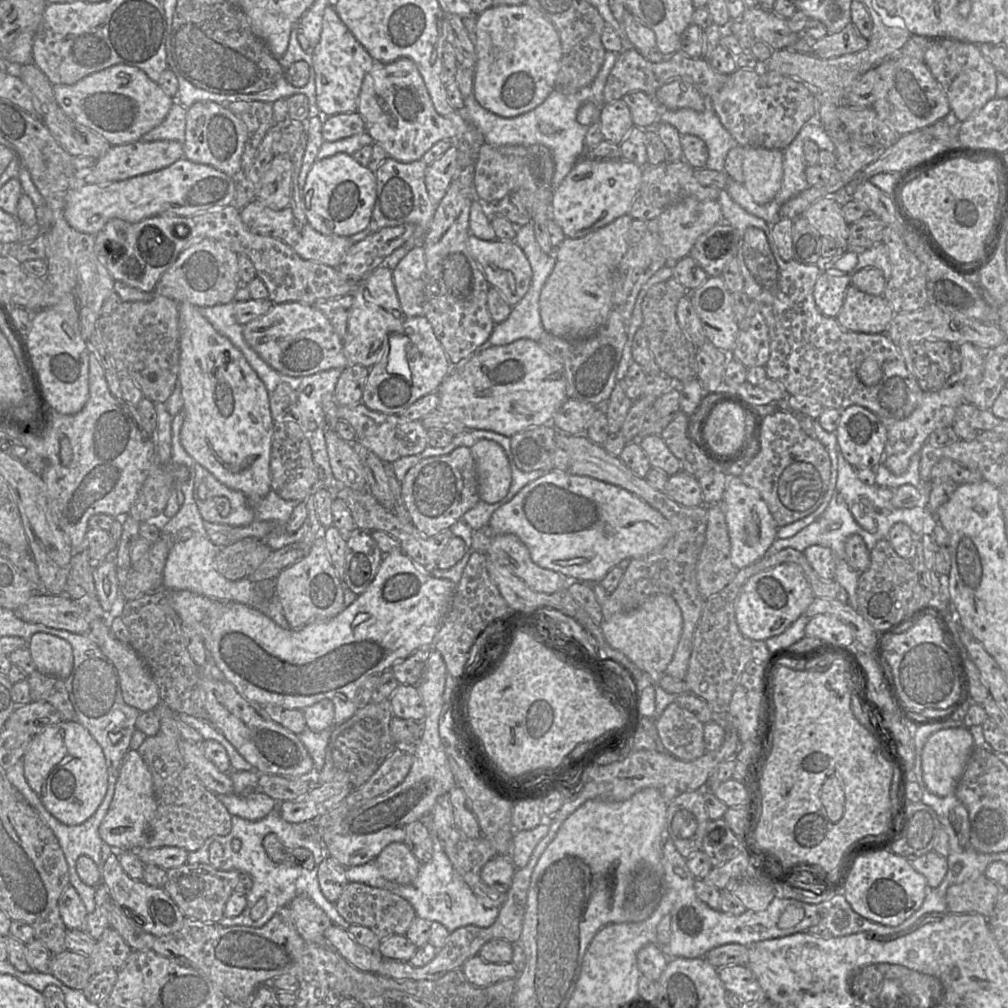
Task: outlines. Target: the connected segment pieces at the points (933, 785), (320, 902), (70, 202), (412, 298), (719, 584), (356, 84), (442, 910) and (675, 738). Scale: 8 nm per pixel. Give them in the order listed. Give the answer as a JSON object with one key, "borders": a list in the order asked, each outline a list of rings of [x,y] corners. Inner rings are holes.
{"borders":[[[[964,726],[941,729],[933,733],[927,739],[921,754],[922,777],[925,787],[939,797],[954,794],[974,746],[973,736]]],[[[276,811],[265,818],[251,821],[232,816],[232,829],[226,836],[209,838],[196,851],[190,852],[187,864],[210,863],[219,870],[236,870],[249,874],[253,880],[252,889],[246,894],[247,906],[237,917],[223,917],[218,921],[223,926],[264,926],[281,907],[287,906],[294,898],[305,896],[319,906],[330,918],[332,924],[347,928],[354,925],[346,922],[337,911],[335,904],[322,894],[317,878],[318,864],[329,856],[323,838],[316,839],[317,825],[311,820],[299,823],[285,821]],[[306,848],[314,857],[300,865],[293,856],[293,850]]],[[[181,158],[172,165],[141,176],[73,188],[65,196],[64,219],[69,226],[95,236],[111,219],[137,223],[154,216],[190,217],[218,211],[233,203],[234,179],[207,165]]],[[[422,247],[411,249],[392,269],[395,289],[407,317],[421,316],[426,288],[426,260]]],[[[719,505],[705,506],[708,507],[708,522],[696,578],[699,591],[703,597],[709,598],[726,587],[739,569],[731,562],[731,545],[724,512]]],[[[327,6],[324,10],[320,39],[311,55],[318,109],[326,116],[357,112],[362,83],[376,61],[341,21],[333,7]]],[[[434,844],[431,859],[420,864],[415,879],[407,885],[385,879],[373,861],[346,868],[349,882],[363,883],[375,888],[387,890],[407,900],[415,910],[416,916],[430,922],[444,925],[450,932],[465,926],[489,927],[496,921],[499,908],[486,908],[473,893],[452,863],[440,844]]],[[[670,703],[655,719],[663,749],[682,761],[692,761],[705,754],[704,724],[691,712]]]]}

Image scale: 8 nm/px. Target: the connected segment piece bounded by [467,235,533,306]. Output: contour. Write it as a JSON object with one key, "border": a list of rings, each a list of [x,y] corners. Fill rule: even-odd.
{"border":[[[470,236],[467,240],[469,252],[482,269],[490,288],[494,288],[511,306],[516,305],[529,291],[532,283],[532,268],[523,250],[515,243],[504,240],[485,241]]]}

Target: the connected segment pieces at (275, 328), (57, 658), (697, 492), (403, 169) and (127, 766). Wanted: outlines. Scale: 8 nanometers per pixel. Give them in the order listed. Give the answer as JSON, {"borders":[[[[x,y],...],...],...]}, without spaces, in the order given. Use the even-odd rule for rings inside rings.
{"borders":[[[[298,302],[274,304],[263,316],[243,326],[251,349],[275,371],[288,376],[309,376],[348,365],[342,338],[328,318],[313,306]]],[[[38,632],[27,639],[27,645],[36,671],[48,676],[67,678],[73,669],[71,644],[55,635]]],[[[685,471],[669,476],[663,493],[683,506],[704,504],[698,479]]],[[[387,157],[373,170],[376,178],[376,194],[371,220],[367,227],[370,234],[386,227],[410,224],[421,233],[423,242],[424,234],[437,207],[437,204],[431,200],[426,187],[425,173],[427,166],[428,164],[421,160],[405,163]]],[[[129,750],[123,758],[109,809],[99,826],[102,840],[118,852],[146,847],[144,833],[157,809],[152,774],[141,755]]]]}

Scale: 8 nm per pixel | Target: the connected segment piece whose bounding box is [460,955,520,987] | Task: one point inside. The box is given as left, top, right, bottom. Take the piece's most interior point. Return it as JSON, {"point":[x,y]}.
{"point":[481,973]}

